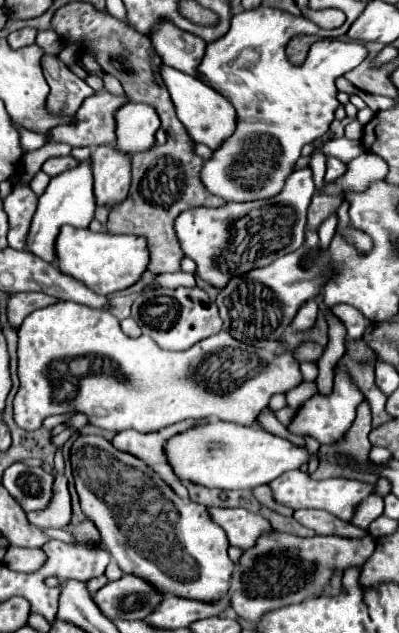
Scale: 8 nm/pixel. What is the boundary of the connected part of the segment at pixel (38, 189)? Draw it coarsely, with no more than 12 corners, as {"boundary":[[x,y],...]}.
{"boundary":[[40,170],[29,186],[38,197],[44,193],[51,178]]}

